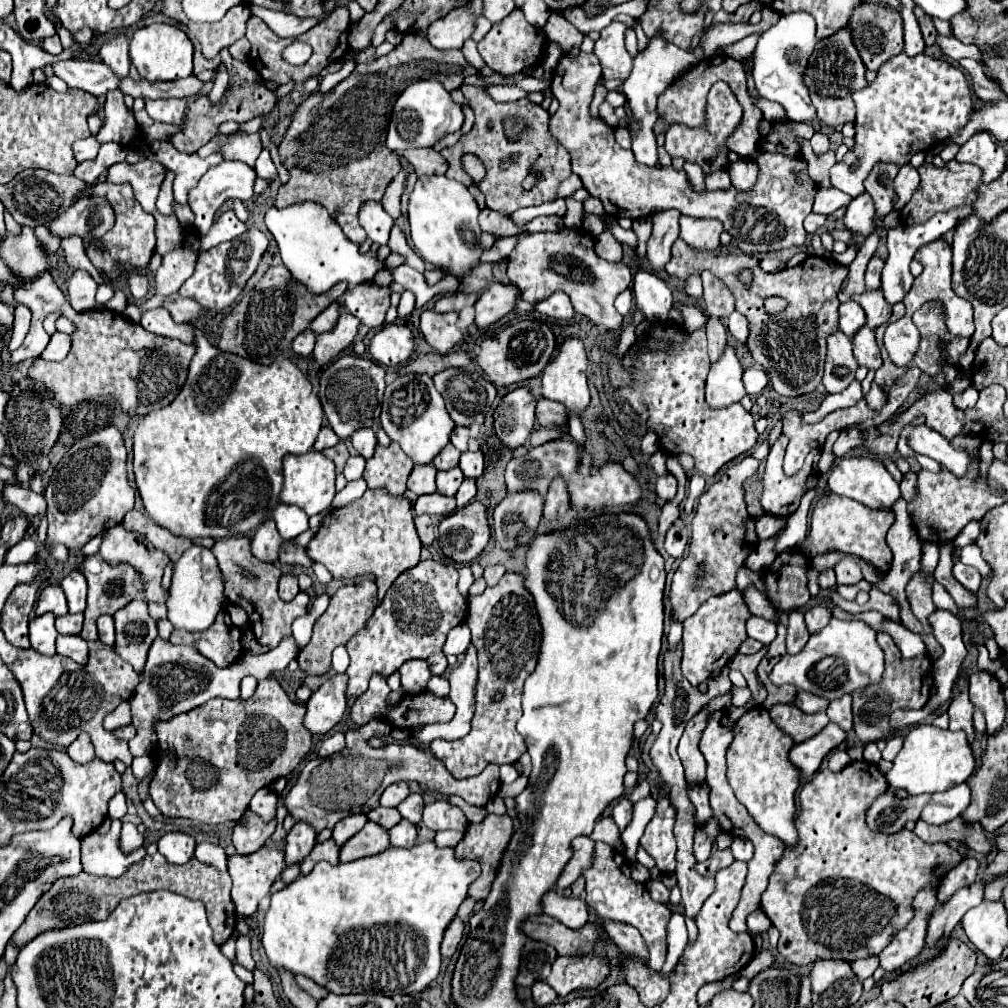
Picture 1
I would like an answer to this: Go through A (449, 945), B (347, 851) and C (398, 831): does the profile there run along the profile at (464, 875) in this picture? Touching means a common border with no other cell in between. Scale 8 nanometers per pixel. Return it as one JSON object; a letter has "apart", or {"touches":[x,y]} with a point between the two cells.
{"A":{"touches":[442,937]},"B":{"touches":[365,856]},"C":{"touches":[403,847]}}

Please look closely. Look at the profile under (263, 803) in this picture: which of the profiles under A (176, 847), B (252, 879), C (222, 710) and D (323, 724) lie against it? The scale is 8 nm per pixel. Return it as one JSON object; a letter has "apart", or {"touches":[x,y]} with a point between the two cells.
{"A":"apart","B":{"touches":[276,808]},"C":{"touches":[253,795]},"D":"apart"}

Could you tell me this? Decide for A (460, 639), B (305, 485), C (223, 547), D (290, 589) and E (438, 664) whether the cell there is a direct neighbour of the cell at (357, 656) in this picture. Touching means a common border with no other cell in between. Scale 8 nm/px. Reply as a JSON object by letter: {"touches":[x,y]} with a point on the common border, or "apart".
{"A":{"touches":[448,633]},"B":"apart","C":"apart","D":"apart","E":{"touches":[432,655]}}

